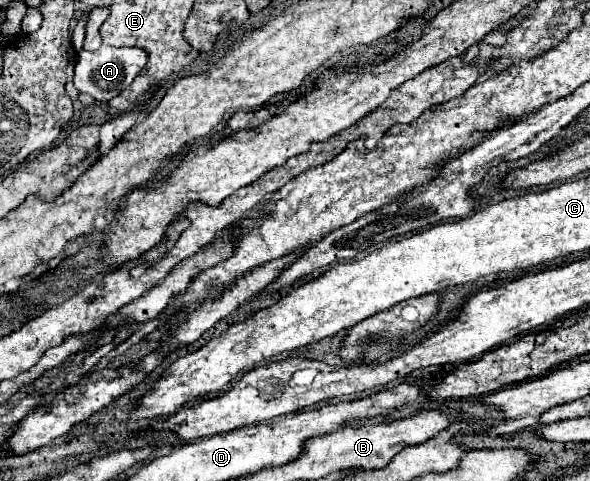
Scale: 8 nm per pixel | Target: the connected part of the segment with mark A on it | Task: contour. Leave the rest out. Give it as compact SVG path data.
M101 45L97 51L79 53L73 83L75 83L77 91L89 93L97 101L111 101L113 97L117 97L123 89L127 89L131 85L131 81L141 73L145 63L147 63L147 53L143 49Z

